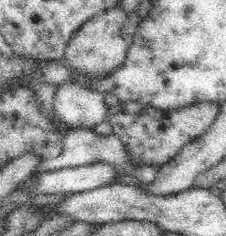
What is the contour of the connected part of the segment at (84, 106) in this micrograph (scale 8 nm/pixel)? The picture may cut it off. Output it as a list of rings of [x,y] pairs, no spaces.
[[[70,80],[56,85],[53,112],[64,124],[92,129],[111,112],[103,102],[103,94]]]

